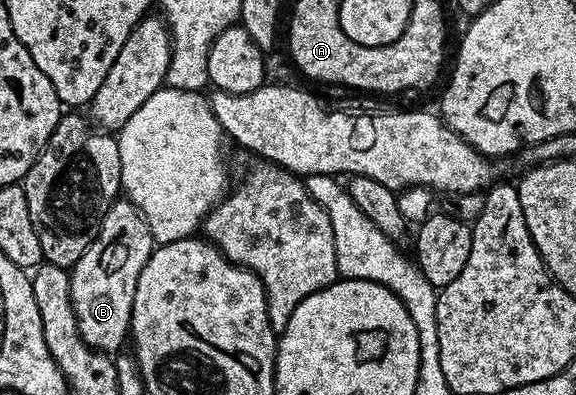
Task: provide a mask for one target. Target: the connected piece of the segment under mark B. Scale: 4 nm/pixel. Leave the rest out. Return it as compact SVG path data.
M127 198L115 199L101 222L101 232L70 268L70 299L78 318L81 338L93 350L116 354L129 337L132 304L140 272L148 262L156 243L146 218Z

